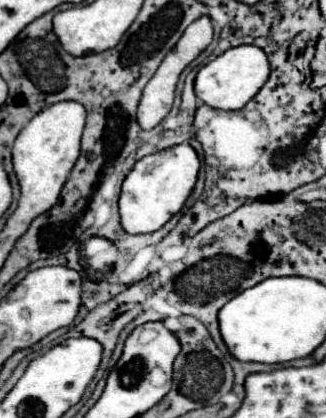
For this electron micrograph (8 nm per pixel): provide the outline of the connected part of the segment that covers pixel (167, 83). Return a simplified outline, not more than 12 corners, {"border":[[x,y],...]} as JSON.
{"border":[[207,16],[187,26],[143,88],[137,122],[155,128],[171,110],[181,72],[213,40]]}

